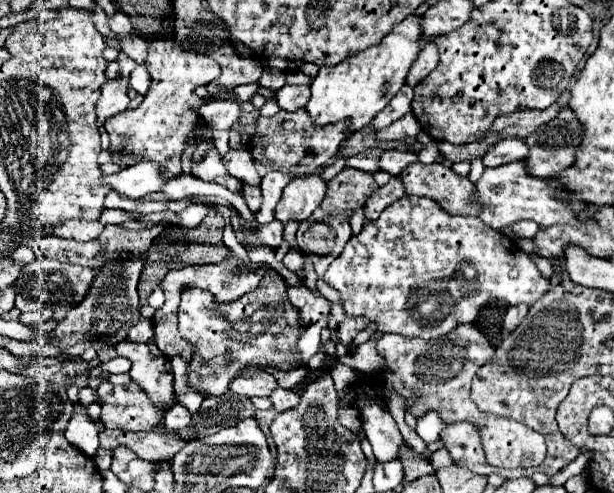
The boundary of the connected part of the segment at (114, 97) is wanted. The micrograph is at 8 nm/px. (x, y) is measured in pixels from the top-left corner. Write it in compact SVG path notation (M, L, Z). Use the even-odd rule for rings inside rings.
M123 51L119 53L117 59L119 67L121 67L121 75L117 79L105 81L103 89L101 89L101 101L97 103L97 123L103 125L105 119L109 119L115 113L123 113L129 105L129 97L127 97L127 89L129 89L129 73L137 67L137 63L127 57Z

